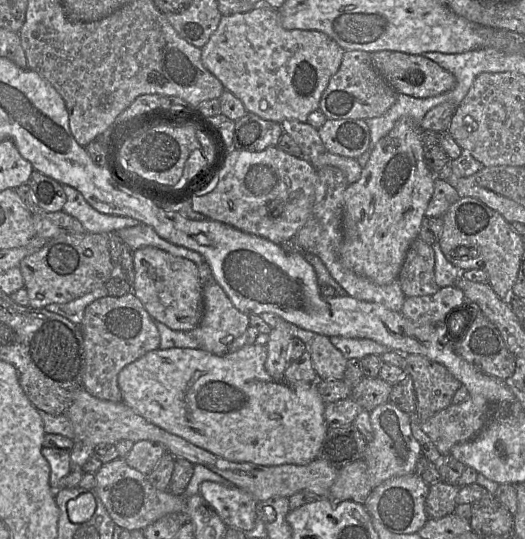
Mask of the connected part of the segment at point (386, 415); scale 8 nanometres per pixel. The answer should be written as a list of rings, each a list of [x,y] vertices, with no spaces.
[[[386,402],[370,411],[370,423],[373,439],[368,442],[363,458],[370,488],[376,488],[389,478],[415,473],[417,461],[422,454],[421,445],[411,431],[411,415]]]

